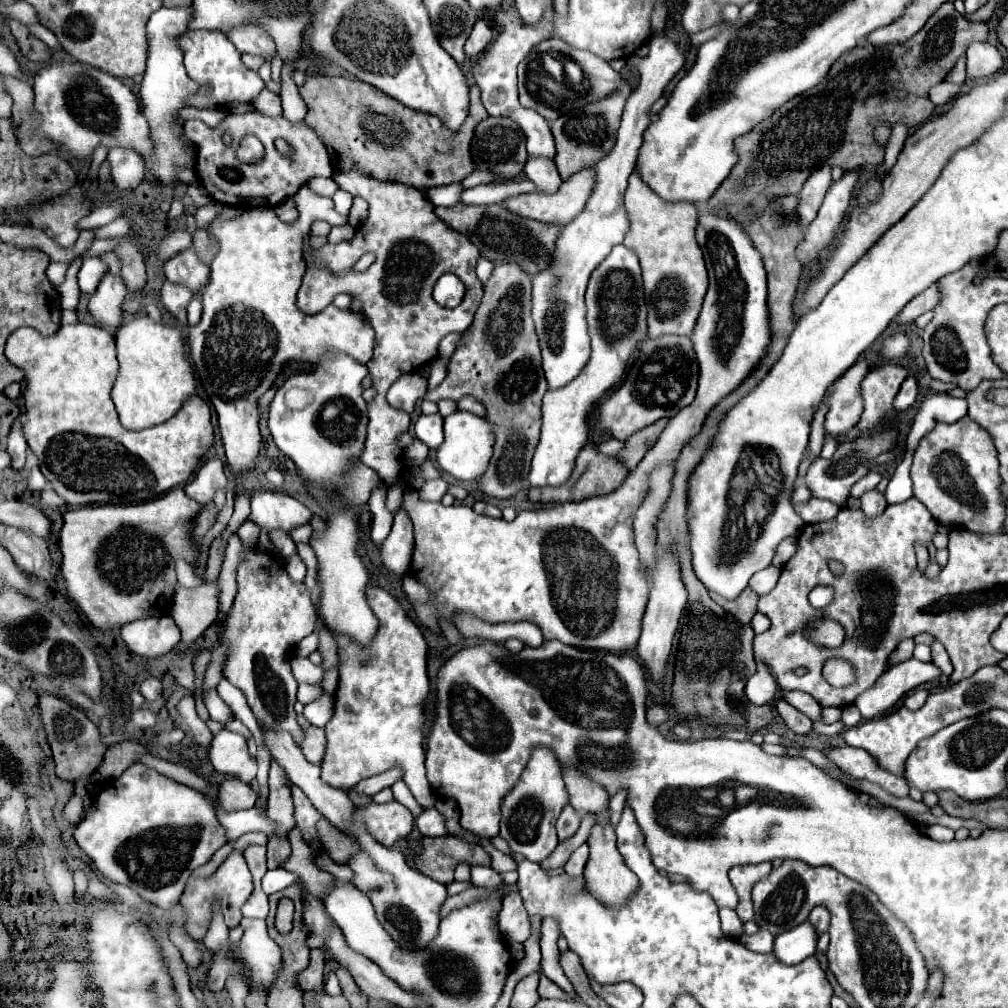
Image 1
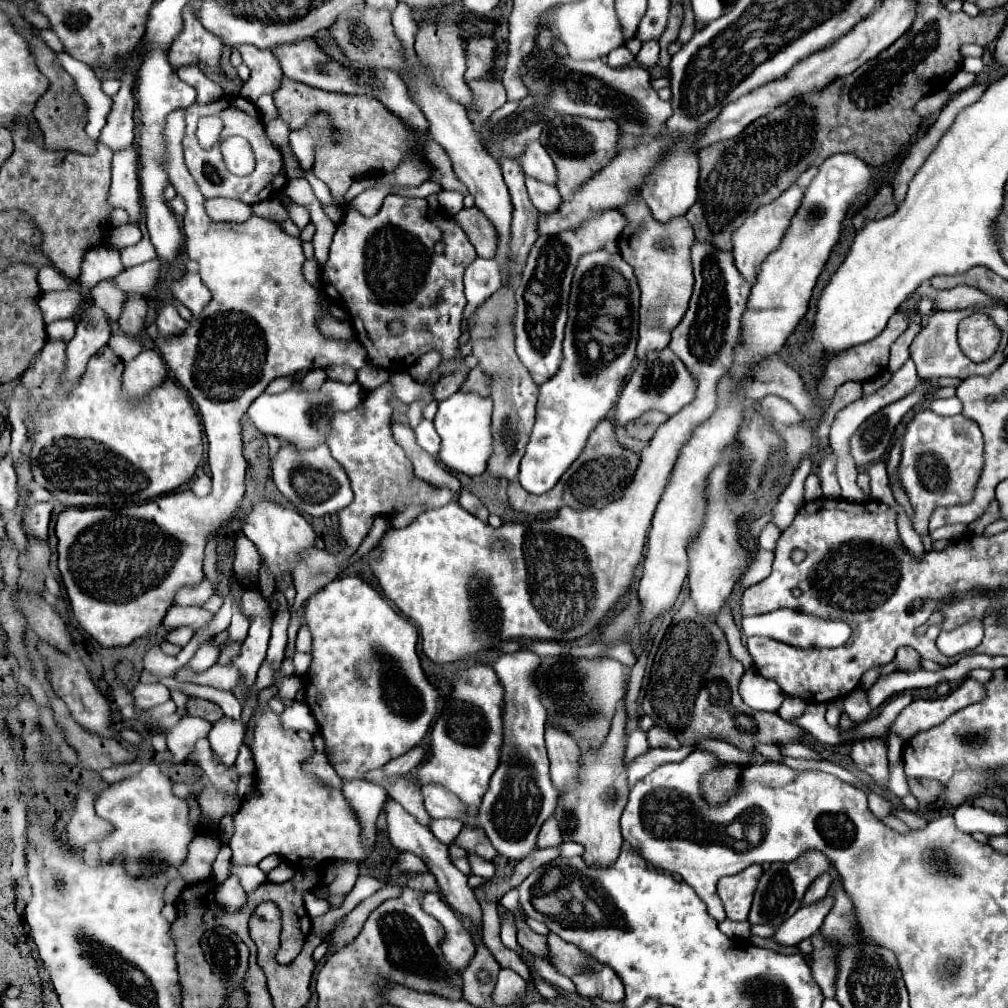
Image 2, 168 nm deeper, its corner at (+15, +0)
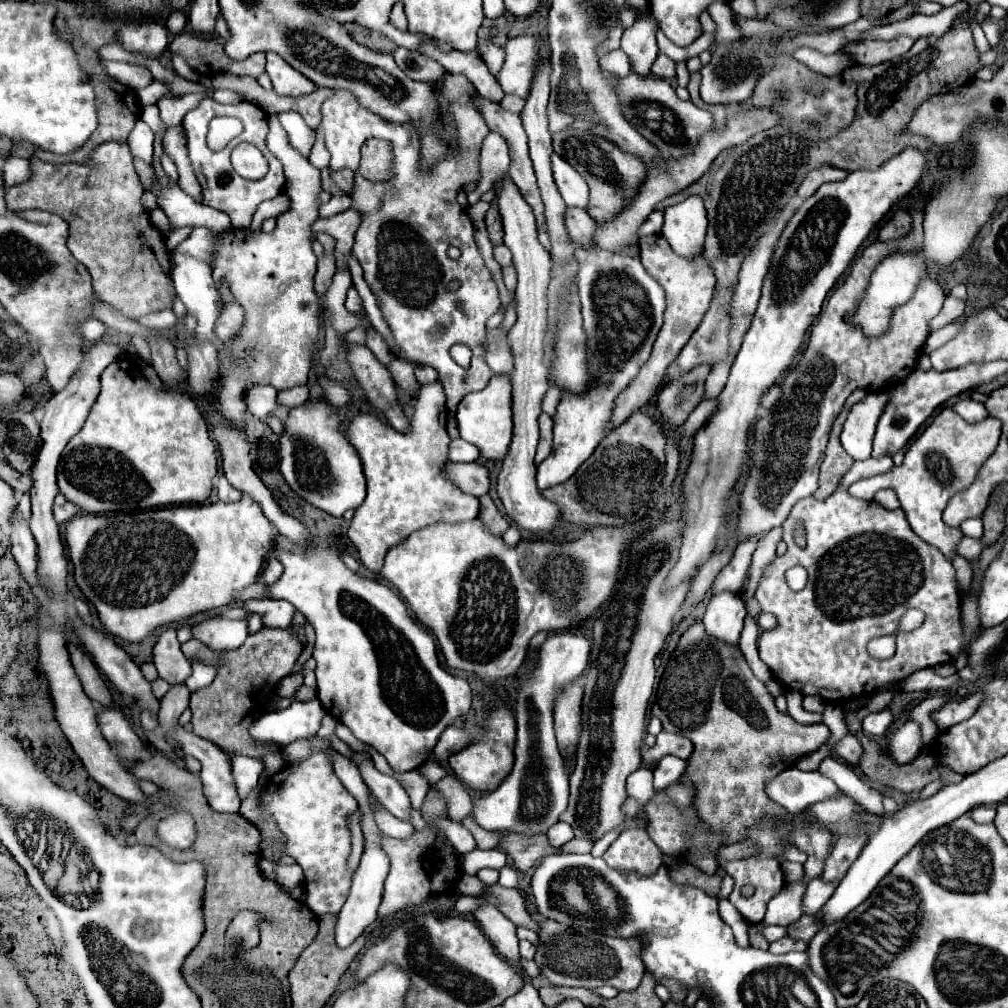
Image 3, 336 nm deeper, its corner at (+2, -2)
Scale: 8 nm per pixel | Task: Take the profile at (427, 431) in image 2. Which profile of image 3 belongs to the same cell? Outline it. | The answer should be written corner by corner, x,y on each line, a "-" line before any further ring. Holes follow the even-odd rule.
452,438
448,444
448,458
452,462
476,462
478,450
462,438

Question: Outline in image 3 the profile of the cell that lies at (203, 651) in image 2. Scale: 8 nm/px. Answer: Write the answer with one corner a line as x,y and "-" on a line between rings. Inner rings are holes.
214,616
192,626
192,636
204,642
214,652
226,652
242,646
248,636
248,630
246,620
230,620
224,616

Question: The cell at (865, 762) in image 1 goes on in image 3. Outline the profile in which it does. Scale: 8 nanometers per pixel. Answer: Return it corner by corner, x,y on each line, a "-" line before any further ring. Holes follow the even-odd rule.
906,722
888,736
888,756
896,764
908,764
920,754
920,728
916,722

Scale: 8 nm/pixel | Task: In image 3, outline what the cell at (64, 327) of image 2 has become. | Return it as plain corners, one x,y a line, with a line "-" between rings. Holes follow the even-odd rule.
94,318
86,320
86,322
80,326
80,334
82,334
82,338
84,338
88,344
96,344
98,340
102,340
104,332
106,332
106,326
104,326
100,320
94,320

